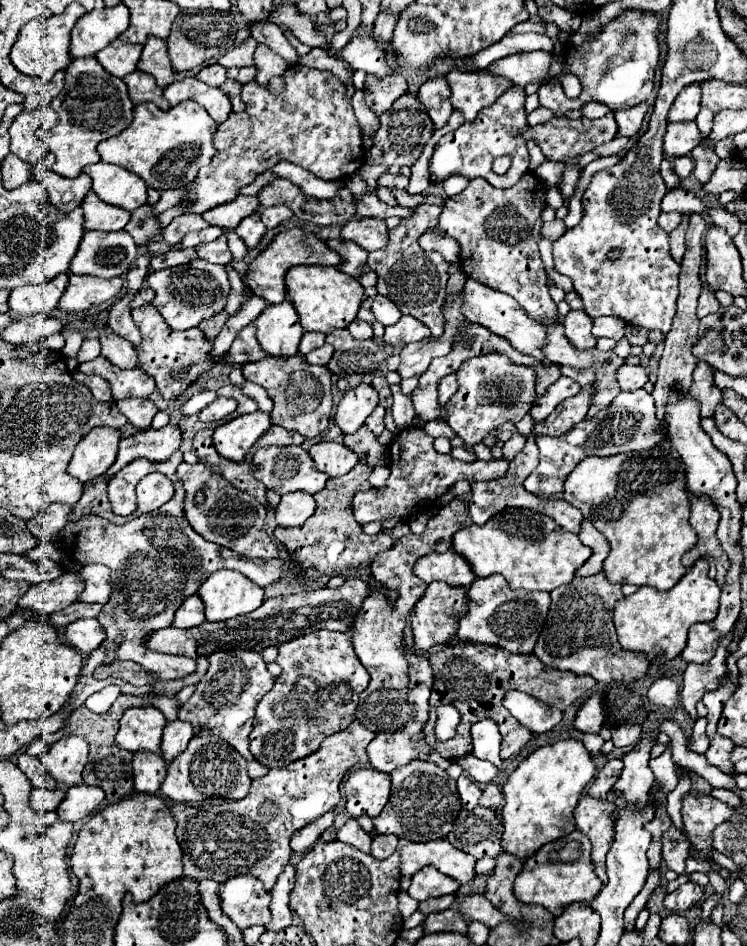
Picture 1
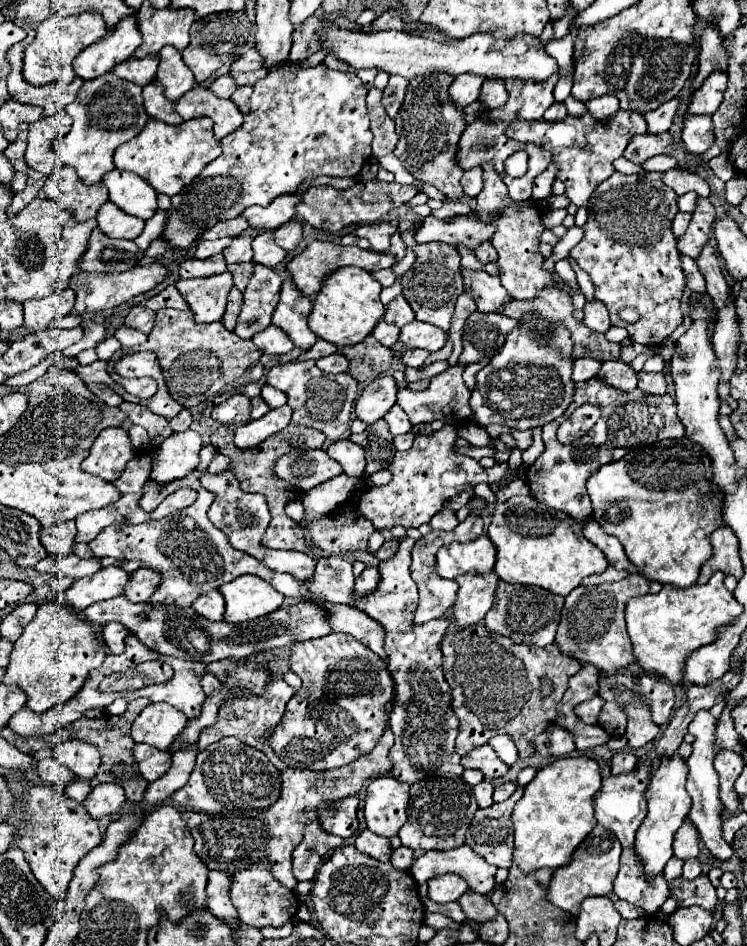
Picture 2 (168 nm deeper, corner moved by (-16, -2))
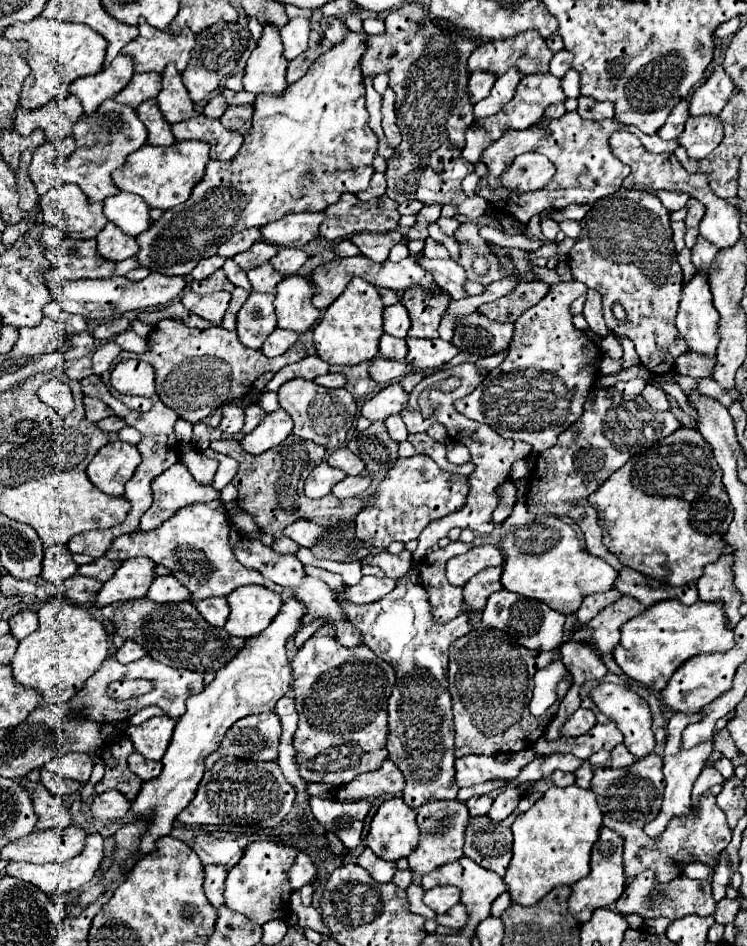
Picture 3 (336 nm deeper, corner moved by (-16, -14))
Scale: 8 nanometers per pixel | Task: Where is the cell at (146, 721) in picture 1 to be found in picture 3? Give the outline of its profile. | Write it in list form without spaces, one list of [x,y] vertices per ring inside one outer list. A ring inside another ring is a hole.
[[[158,716],[142,722],[140,726],[128,726],[126,732],[136,752],[140,752],[148,760],[162,760],[170,744],[174,726],[176,726],[176,720],[168,716]]]

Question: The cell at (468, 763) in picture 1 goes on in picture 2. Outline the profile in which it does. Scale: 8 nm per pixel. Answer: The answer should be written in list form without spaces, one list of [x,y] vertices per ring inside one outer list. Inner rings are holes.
[[[484,744],[484,746],[472,750],[470,754],[466,754],[462,758],[462,766],[464,768],[480,770],[486,780],[502,778],[508,772],[508,766],[496,756],[496,752],[492,750],[492,746],[488,746],[488,744]]]

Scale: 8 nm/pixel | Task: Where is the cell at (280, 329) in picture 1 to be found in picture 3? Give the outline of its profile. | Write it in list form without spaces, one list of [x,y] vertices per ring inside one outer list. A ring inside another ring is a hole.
[[[288,276],[278,284],[274,308],[278,316],[278,326],[304,334],[310,330],[322,316],[318,308],[312,306],[316,286],[310,278]]]

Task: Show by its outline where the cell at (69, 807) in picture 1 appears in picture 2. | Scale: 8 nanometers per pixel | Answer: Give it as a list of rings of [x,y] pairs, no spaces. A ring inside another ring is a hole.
[[[96,784],[92,788],[92,792],[88,794],[88,798],[82,802],[82,806],[86,808],[86,812],[92,818],[102,818],[108,814],[114,814],[122,802],[126,800],[122,786],[118,784]]]

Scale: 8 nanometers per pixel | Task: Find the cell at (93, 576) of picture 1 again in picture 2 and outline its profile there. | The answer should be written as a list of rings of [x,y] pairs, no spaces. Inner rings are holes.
[[[140,568],[130,574],[128,582],[124,584],[122,596],[126,596],[130,602],[146,602],[156,586],[160,584],[160,574],[148,568]]]

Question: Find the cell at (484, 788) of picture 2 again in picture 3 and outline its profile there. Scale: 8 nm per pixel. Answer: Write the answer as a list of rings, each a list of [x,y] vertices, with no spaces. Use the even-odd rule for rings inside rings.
[[[474,796],[466,802],[468,810],[470,810],[470,816],[484,816],[488,814],[490,806],[492,806],[492,798],[490,796]]]

